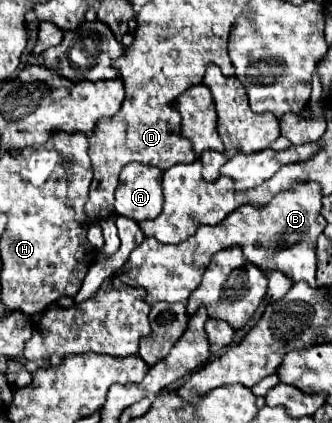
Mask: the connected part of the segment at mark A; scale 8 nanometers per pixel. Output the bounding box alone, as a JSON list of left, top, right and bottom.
[115,163,163,221]

